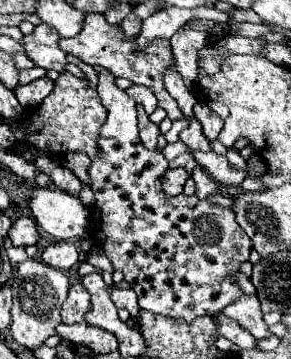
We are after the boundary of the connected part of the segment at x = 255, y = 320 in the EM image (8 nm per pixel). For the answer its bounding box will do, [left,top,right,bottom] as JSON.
[222,273,272,339]

